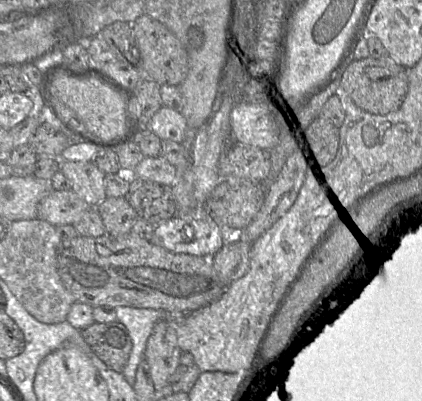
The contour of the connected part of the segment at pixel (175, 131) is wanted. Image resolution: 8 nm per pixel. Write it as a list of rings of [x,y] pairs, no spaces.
[[[162,106],[150,119],[147,126],[161,140],[183,143],[187,137],[188,126],[180,111]]]

